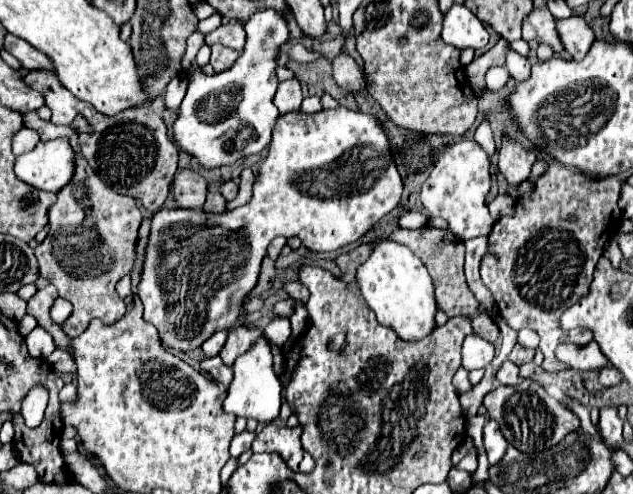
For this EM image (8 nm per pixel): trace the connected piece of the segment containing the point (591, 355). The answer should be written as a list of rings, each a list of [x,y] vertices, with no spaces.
[[[591,342],[587,346],[561,344],[557,348],[557,358],[575,370],[601,370],[603,366],[609,364],[609,360],[599,350],[599,344],[595,344],[595,342]]]

